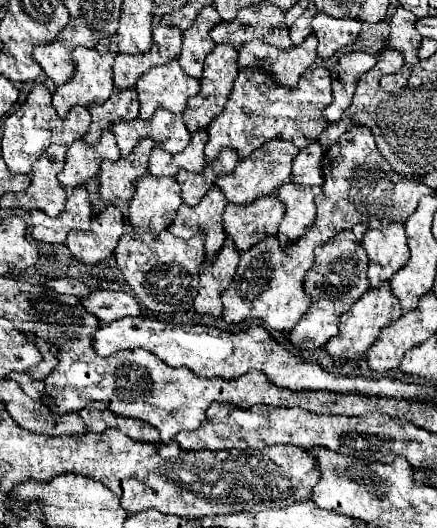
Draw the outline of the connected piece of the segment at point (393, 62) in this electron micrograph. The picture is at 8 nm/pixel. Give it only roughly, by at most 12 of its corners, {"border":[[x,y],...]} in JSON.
{"border":[[390,45],[380,49],[376,75],[398,73],[404,67],[404,53]]}

